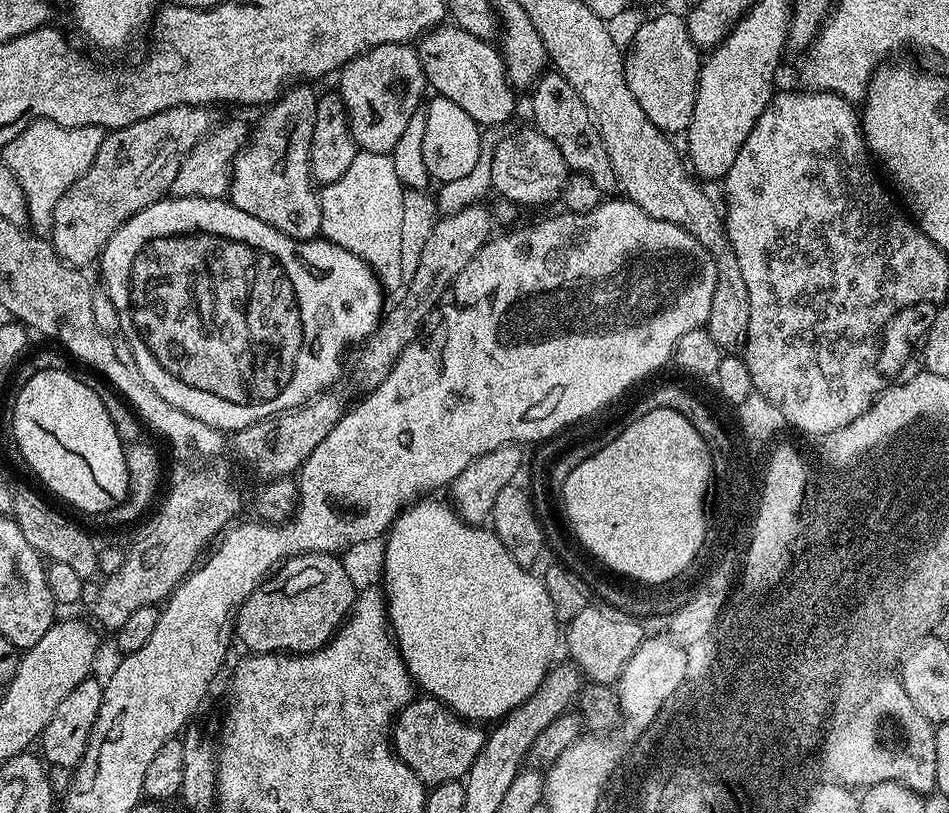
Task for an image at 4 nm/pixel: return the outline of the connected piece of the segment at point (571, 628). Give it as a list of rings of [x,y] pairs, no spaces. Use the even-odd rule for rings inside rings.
[[[605,603],[588,604],[586,610],[578,614],[578,618],[566,624],[566,648],[568,644],[568,652],[572,655],[569,657],[593,684],[615,685],[626,662],[630,662],[634,650],[638,650],[644,639],[643,626],[637,617]]]

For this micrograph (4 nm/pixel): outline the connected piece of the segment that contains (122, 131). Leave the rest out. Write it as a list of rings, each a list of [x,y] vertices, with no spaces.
[[[174,106],[170,110],[162,110],[158,114],[150,114],[150,118],[142,118],[142,122],[134,122],[125,128],[111,129],[105,135],[102,146],[86,174],[78,178],[58,198],[58,206],[54,206],[54,214],[50,221],[52,236],[50,243],[57,256],[66,264],[81,270],[87,264],[95,265],[104,251],[106,242],[134,214],[138,214],[155,200],[161,199],[171,189],[174,174],[178,174],[178,166],[182,166],[184,156],[194,150],[198,141],[204,139],[214,127],[211,107],[195,108],[194,106]]]

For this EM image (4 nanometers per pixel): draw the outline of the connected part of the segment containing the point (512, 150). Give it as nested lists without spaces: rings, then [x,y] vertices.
[[[528,126],[525,132],[516,132],[505,140],[496,140],[492,159],[492,187],[504,195],[501,197],[505,201],[517,206],[548,204],[561,195],[569,175],[570,169],[562,158],[562,150],[558,150],[558,146],[554,146],[554,142],[535,127]]]

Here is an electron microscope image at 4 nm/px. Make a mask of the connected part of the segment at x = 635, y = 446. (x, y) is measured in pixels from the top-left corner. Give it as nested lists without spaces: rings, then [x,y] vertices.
[[[649,407],[649,412],[641,414],[637,420],[632,420],[612,441],[601,443],[600,448],[586,462],[574,466],[574,471],[570,473],[570,478],[566,478],[562,495],[564,495],[564,512],[568,515],[568,520],[572,523],[572,528],[576,531],[578,539],[584,543],[583,551],[590,554],[594,550],[599,550],[600,556],[607,558],[608,563],[617,564],[624,567],[624,572],[634,572],[642,576],[643,580],[662,580],[667,583],[664,575],[676,572],[681,566],[693,567],[688,562],[690,550],[696,549],[696,532],[704,530],[704,520],[702,518],[702,498],[704,497],[704,456],[708,451],[708,443],[694,430],[694,426],[680,412],[675,412],[672,408]]]

